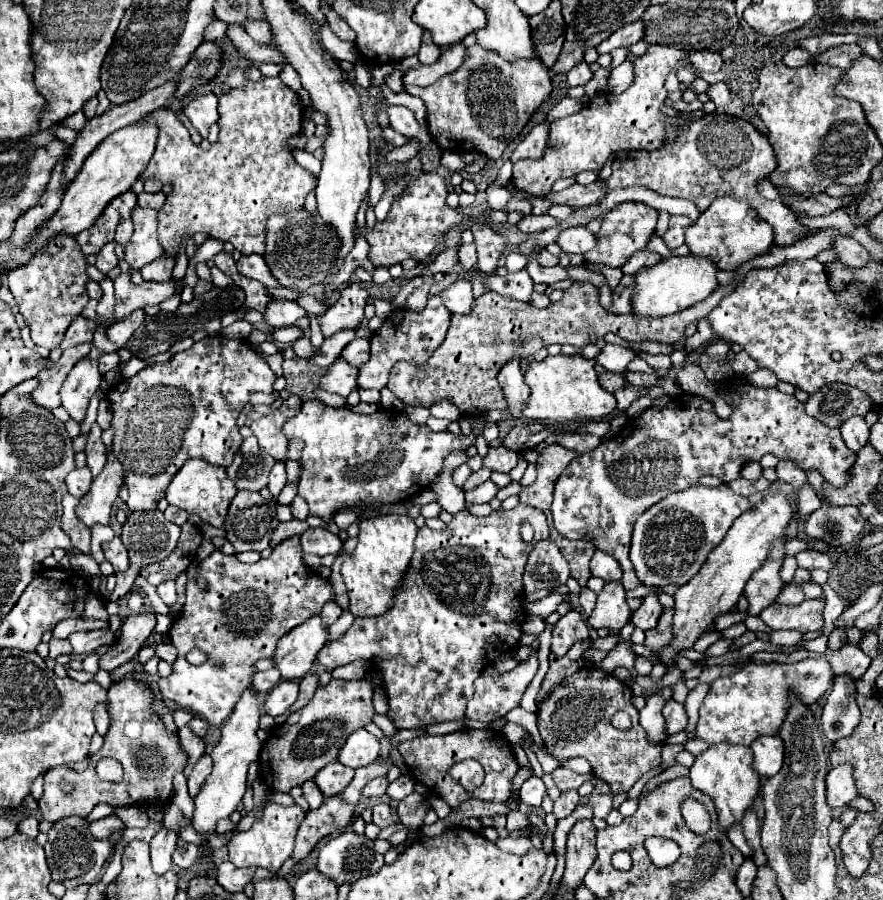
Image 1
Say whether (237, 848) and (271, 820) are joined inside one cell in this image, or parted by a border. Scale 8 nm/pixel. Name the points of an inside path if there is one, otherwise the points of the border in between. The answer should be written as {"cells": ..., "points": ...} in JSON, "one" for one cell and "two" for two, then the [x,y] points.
{"cells":"one","points":[[257,836]]}

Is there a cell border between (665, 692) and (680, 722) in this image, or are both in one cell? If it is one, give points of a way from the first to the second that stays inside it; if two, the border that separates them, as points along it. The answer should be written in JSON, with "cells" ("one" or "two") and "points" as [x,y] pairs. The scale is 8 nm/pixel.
{"cells":"two","points":[[667,736],[665,732],[665,719],[662,713],[662,709],[664,708],[664,705],[666,705],[667,702],[670,702],[670,699],[673,699]]}

